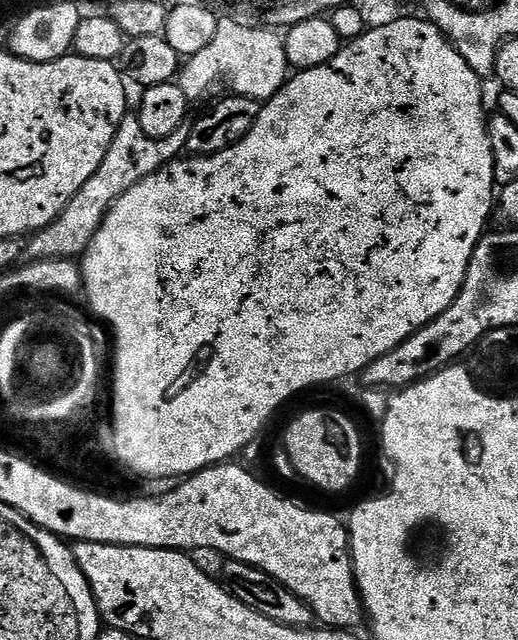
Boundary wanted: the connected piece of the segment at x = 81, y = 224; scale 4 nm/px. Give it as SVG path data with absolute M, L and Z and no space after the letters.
M127 113L113 136L113 144L109 144L109 152L105 152L105 160L101 160L101 168L97 168L97 172L93 172L93 176L89 176L89 180L81 184L77 196L69 200L69 204L59 213L57 220L53 220L44 230L38 230L26 239L22 261L78 259L89 248L111 205L121 196L125 196L125 192L129 192L133 184L145 180L145 176L153 176L163 166L168 166L180 157L188 140L187 124L177 128L177 132L173 132L168 138L150 138L145 136L145 132L141 132L138 113Z

